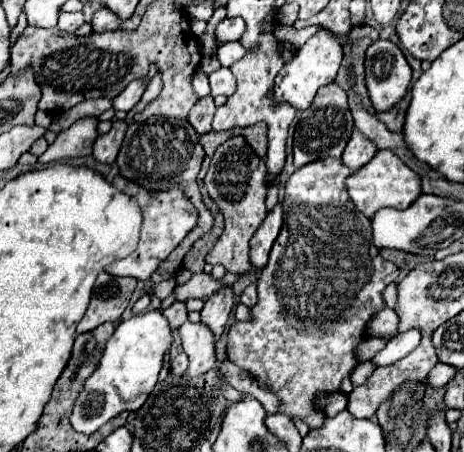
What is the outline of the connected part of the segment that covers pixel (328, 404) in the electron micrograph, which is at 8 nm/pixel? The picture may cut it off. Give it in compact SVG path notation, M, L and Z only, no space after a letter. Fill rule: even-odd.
M335 391L335 393L327 393L325 397L319 397L317 399L317 405L323 407L323 411L327 413L327 417L335 417L337 413L341 413L349 403L349 397L341 391Z

